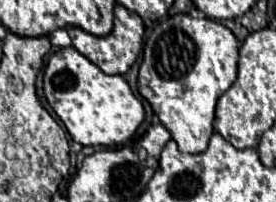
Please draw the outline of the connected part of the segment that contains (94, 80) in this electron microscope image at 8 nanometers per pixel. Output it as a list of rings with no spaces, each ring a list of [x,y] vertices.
[[[63,47],[51,55],[43,77],[43,89],[49,105],[65,123],[71,139],[81,145],[119,147],[135,135],[145,117],[143,105],[133,95],[127,81],[121,75],[105,75],[75,47]]]

